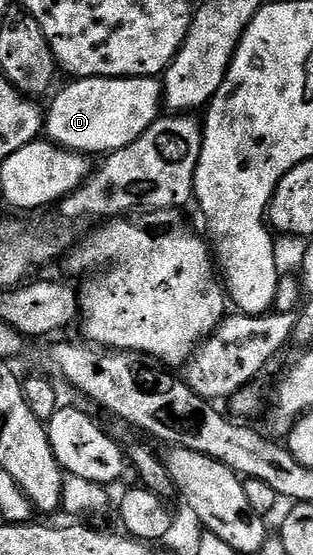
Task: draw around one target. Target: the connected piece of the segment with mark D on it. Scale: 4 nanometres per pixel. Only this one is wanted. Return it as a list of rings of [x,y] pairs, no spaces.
[[[149,76],[129,78],[77,78],[67,88],[57,89],[58,97],[44,112],[44,132],[50,143],[73,152],[109,154],[136,142],[158,119],[164,108],[162,85]]]

